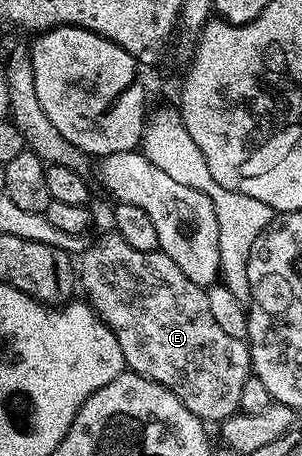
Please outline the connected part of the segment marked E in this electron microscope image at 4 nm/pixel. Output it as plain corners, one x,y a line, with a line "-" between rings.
116,231
108,232
80,254
79,285
85,288
84,296
91,302
97,316
119,339
125,369
154,381
164,392
178,397
183,407
201,421
226,421
240,410
239,395
243,391
243,383
251,376
248,344
231,339
231,335
222,331
219,323
215,323
210,294
202,286
191,283
191,279
187,279
187,275
183,275
183,271
179,271
165,253
135,251
135,247
127,247

